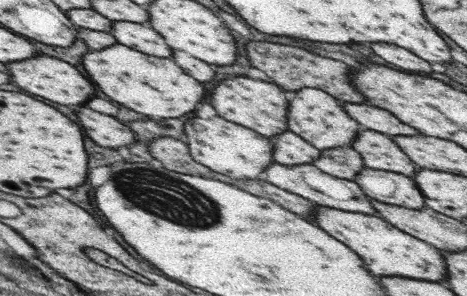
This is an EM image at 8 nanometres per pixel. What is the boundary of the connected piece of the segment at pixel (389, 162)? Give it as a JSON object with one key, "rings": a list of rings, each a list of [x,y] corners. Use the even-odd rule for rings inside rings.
{"rings":[[[361,130],[353,140],[353,148],[363,156],[364,166],[370,169],[399,172],[408,177],[419,170],[419,166],[413,166],[409,156],[403,154],[393,140],[379,132]]]}

